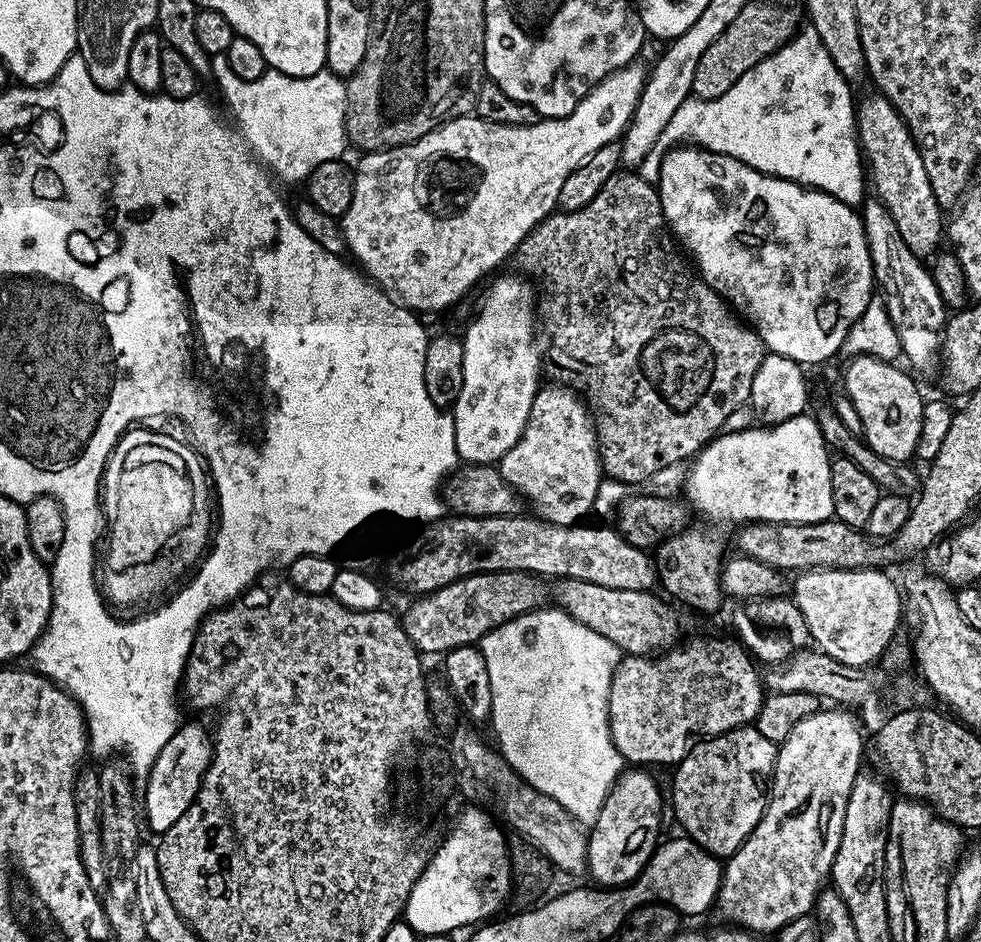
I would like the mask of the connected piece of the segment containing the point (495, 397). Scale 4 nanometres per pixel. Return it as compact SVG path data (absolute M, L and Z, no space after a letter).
M520 274L515 275L495 277L497 280L485 290L484 297L480 300L480 309L477 310L476 317L469 322L468 329L462 332L462 391L458 393L458 398L453 402L450 411L454 422L456 452L461 461L468 466L495 465L510 450L510 446L518 442L530 418L534 398L542 384L540 344L536 341L538 292L531 279Z

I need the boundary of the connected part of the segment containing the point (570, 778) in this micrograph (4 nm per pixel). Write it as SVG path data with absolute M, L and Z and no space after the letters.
M548 606L543 610L530 612L526 616L506 621L493 632L485 634L483 640L479 641L478 647L486 658L486 670L490 670L490 694L492 695L490 725L492 724L492 732L496 735L494 744L500 755L527 784L534 786L534 790L554 798L554 802L562 805L582 826L595 824L614 782L626 768L626 761L622 758L618 746L614 746L614 738L610 734L610 722L608 721L610 682L614 678L614 670L620 665L622 659L620 648L614 646L614 642L610 642L610 638L602 638L602 634L596 634L594 630L590 630L590 626L582 626L582 622L578 622L569 612L556 606Z

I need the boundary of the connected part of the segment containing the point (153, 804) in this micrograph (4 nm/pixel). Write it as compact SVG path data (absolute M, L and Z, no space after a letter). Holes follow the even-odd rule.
M181 723L176 732L162 746L154 766L148 771L142 788L142 812L146 817L146 828L155 834L162 834L186 814L186 810L194 802L194 798L200 789L200 783L204 772L212 761L213 737L200 724ZM148 815L148 816L147 816Z

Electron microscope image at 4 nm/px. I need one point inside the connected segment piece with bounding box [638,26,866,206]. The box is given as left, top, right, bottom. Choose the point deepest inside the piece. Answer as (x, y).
(791, 116)

